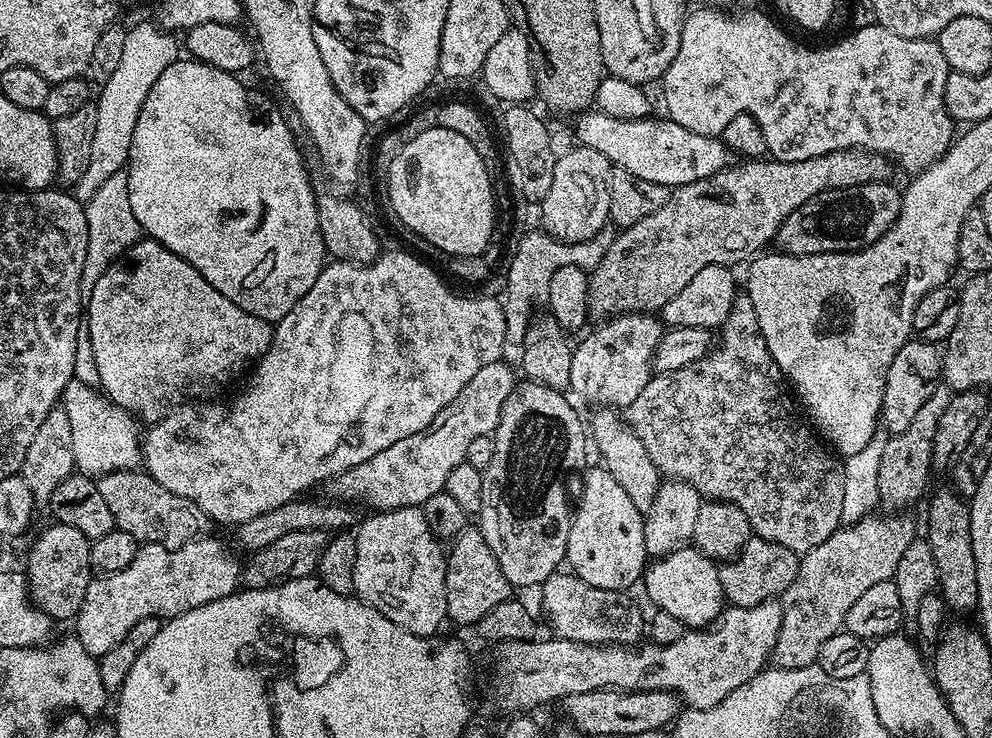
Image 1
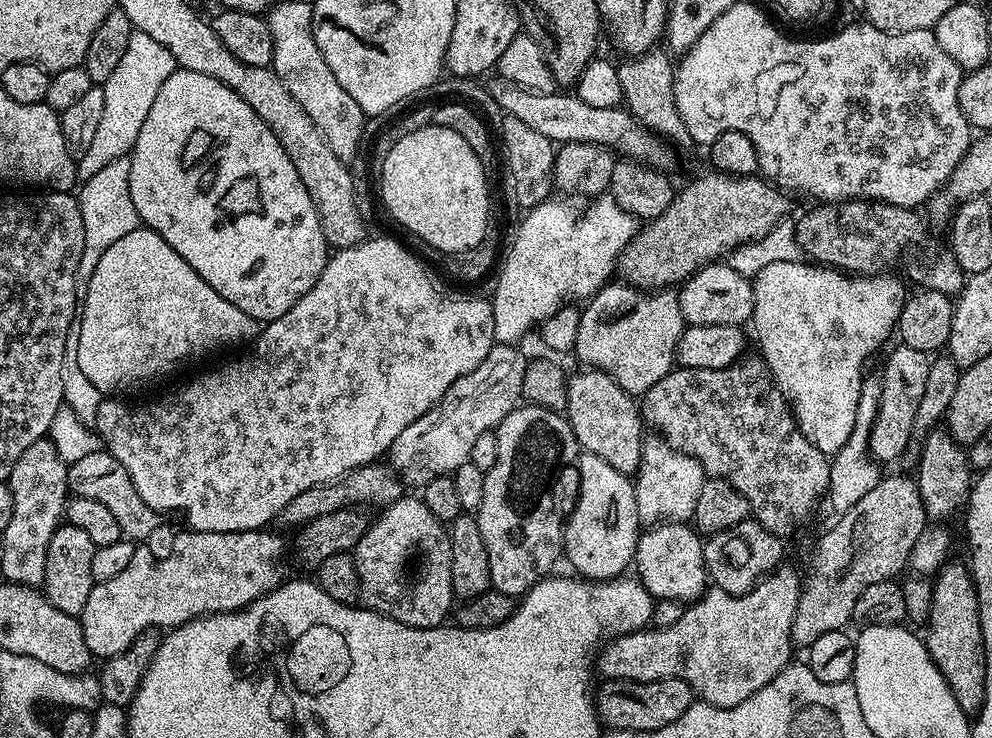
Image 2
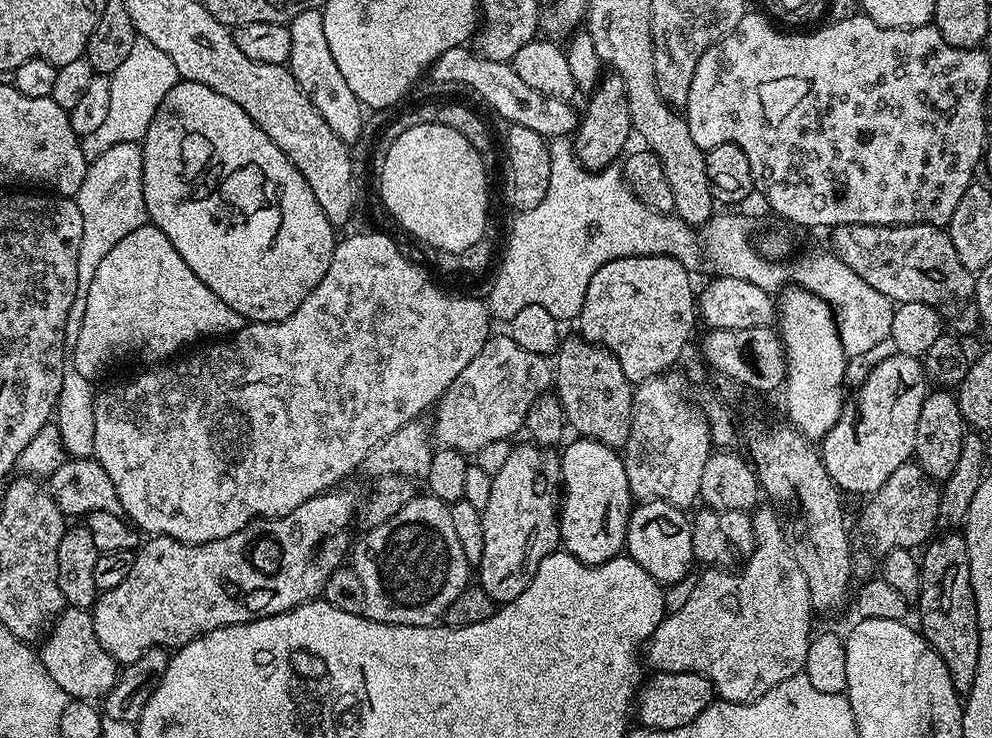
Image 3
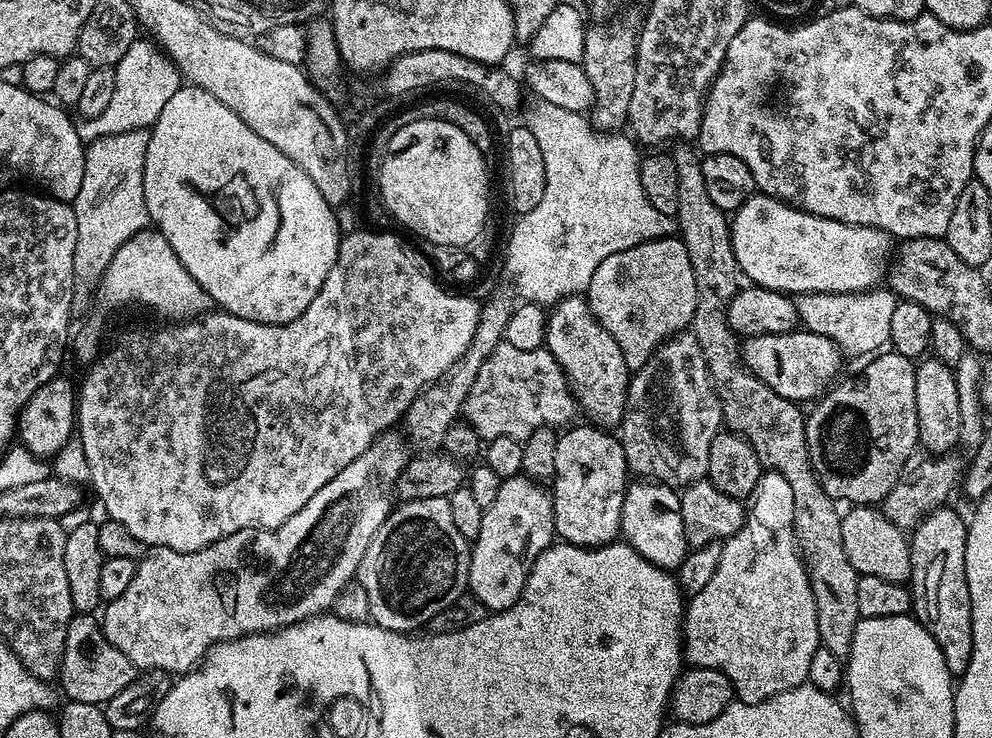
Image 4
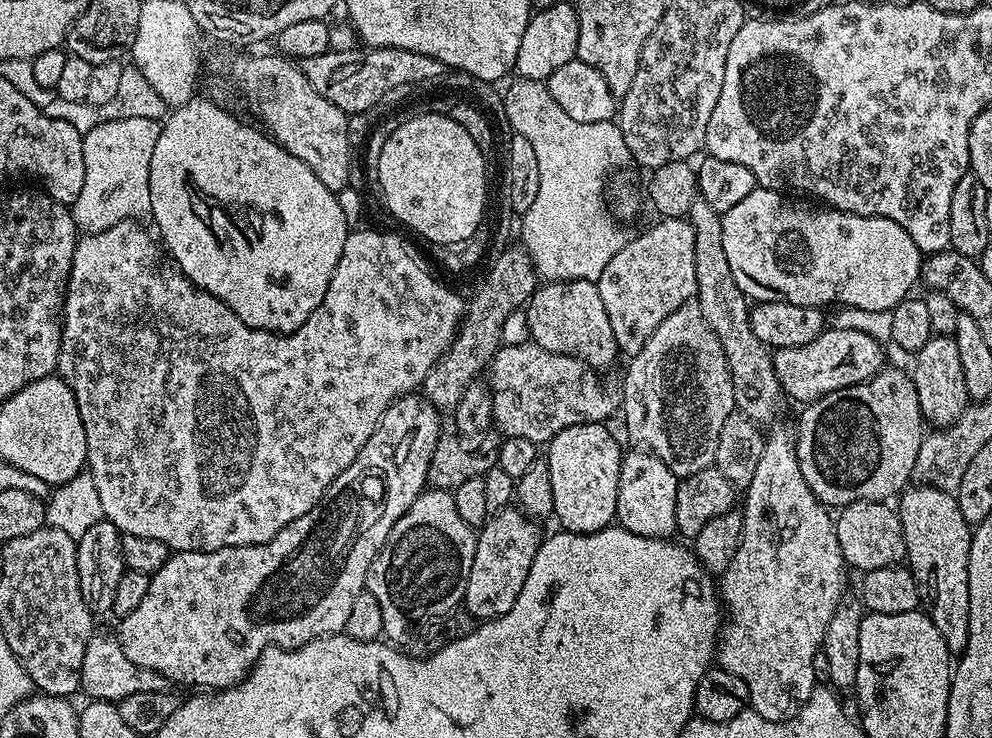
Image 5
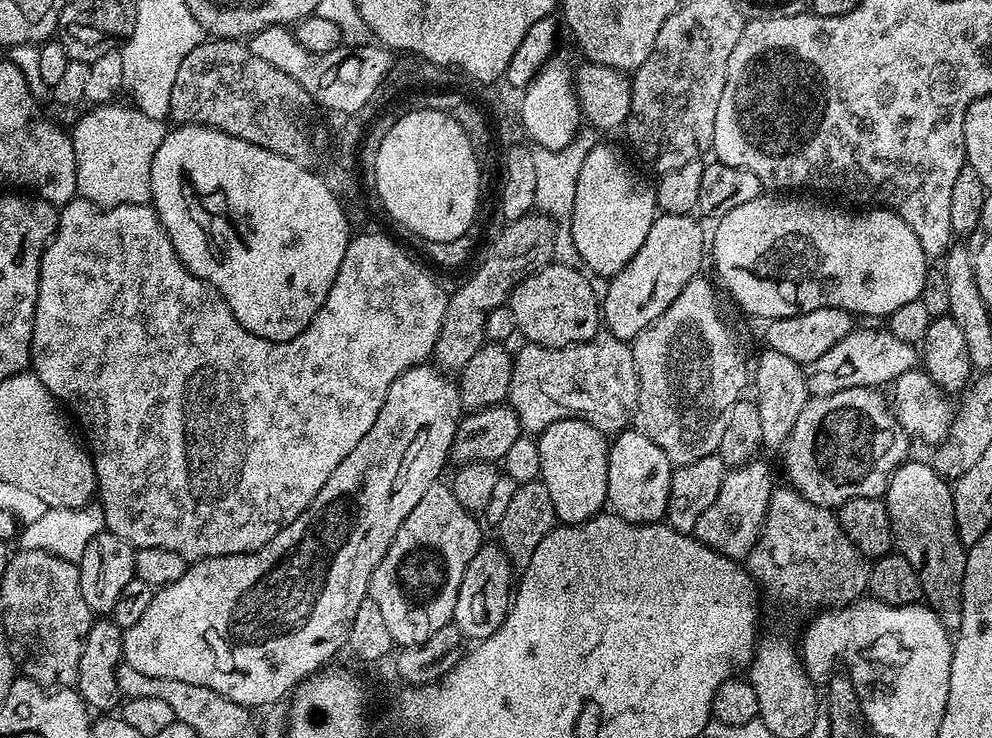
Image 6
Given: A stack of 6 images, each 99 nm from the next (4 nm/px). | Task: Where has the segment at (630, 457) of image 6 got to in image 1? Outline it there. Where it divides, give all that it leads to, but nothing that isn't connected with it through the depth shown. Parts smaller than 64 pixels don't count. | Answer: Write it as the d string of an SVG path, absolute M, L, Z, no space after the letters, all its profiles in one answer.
M685 546L653 559L645 567L643 584L644 592L653 604L651 607L678 618L678 622L682 622L688 630L707 628L726 607L717 561L702 554L695 546Z

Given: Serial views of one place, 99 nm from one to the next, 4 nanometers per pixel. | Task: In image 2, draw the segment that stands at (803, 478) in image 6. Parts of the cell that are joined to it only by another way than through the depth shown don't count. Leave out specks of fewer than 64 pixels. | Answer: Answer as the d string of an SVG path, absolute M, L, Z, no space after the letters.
M900 344L882 364L884 381L882 382L881 404L878 406L877 420L870 434L868 451L877 461L896 460L908 448L914 439L915 415L926 385L926 376L930 371L929 353L922 350L910 350L910 346Z

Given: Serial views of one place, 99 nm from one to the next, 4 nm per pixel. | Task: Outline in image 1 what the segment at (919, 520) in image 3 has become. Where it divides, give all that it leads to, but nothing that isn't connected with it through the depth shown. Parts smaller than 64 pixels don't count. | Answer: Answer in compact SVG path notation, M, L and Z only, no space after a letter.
M869 514L854 524L843 525L821 545L801 555L798 574L794 574L794 582L790 582L779 601L782 620L770 657L775 667L805 668L808 664L816 664L822 644L843 629L850 606L854 606L854 602L858 602L858 598L862 598L862 594L866 594L870 586L878 586L878 582L895 577L903 551L916 539L916 528L910 517L902 516L906 514L876 515Z

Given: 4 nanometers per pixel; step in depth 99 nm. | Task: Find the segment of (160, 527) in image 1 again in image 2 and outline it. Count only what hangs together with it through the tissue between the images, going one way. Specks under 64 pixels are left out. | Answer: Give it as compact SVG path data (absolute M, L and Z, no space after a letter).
M107 450L86 454L86 458L78 458L78 462L68 465L68 491L72 496L85 496L94 498L94 502L102 502L102 506L114 514L118 526L122 526L124 536L133 542L148 542L160 528L161 513L142 502L142 494L134 490L126 466L122 466L122 462L115 460Z

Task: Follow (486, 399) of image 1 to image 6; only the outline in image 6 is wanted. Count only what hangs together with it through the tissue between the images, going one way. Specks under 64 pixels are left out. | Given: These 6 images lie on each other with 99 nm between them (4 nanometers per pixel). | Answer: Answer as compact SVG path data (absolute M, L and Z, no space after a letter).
M607 330L597 332L595 338L565 348L544 348L531 342L515 353L507 403L518 414L521 429L528 434L539 434L559 420L581 420L599 432L623 432L633 423L638 406L638 370L631 343L614 338Z

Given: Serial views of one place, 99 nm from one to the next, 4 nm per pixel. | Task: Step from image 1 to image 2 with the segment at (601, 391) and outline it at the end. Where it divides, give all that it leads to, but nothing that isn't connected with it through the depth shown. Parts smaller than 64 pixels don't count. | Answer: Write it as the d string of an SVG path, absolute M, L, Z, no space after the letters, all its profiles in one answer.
M609 282L585 304L588 305L583 305L580 314L574 349L574 356L581 360L581 365L610 374L610 378L633 398L643 397L654 382L662 382L662 378L672 371L676 364L676 347L686 327L680 297L675 291L645 290L623 282Z

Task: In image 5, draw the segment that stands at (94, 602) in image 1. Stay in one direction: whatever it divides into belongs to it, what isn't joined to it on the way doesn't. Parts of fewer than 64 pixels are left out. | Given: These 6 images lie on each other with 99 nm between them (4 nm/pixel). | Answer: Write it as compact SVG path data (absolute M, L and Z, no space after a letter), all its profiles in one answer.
M409 394L395 400L392 405L382 414L380 425L370 434L366 446L362 446L360 453L334 478L334 482L322 494L322 498L314 504L309 512L302 514L302 518L294 518L290 526L286 526L273 538L265 544L251 544L250 546L230 546L222 550L210 550L209 552L172 552L168 561L149 578L149 590L144 595L142 602L134 607L130 614L126 614L124 619L119 621L120 636L118 642L130 658L139 668L145 670L154 670L162 674L173 685L176 684L197 684L200 690L219 690L221 688L234 688L245 676L251 672L252 668L260 659L260 655L267 648L273 646L278 648L300 648L306 642L316 640L320 636L331 636L344 632L346 622L350 618L350 610L354 610L354 598L365 591L368 583L368 567L372 564L377 552L382 550L394 522L410 510L410 506L419 498L420 493L425 491L426 481L428 479L428 467L430 466L430 454L434 454L434 446L442 434L440 428L441 413L436 411L436 407L423 395Z

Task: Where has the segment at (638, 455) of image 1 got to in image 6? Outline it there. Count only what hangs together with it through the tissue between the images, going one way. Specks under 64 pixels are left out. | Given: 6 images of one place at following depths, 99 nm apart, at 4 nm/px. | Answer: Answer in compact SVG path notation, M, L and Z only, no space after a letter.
M568 262L547 264L542 270L527 276L509 296L507 307L512 309L519 335L524 335L525 341L541 344L544 348L565 348L571 344L592 340L597 332L601 331L602 304L598 299L598 292L592 289L591 282L587 280L589 277L579 267L572 267L576 266Z

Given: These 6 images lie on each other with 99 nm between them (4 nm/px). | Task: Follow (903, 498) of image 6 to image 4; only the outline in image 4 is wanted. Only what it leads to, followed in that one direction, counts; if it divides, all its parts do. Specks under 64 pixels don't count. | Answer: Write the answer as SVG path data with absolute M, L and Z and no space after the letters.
M949 506L934 509L910 532L912 550L912 612L934 638L946 666L959 674L966 670L972 653L972 607L966 582L966 538L968 526Z

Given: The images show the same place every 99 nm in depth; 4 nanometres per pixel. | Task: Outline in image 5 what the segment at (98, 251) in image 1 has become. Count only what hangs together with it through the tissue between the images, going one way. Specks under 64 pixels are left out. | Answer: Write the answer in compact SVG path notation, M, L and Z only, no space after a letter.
M126 117L114 121L104 121L84 134L82 156L84 158L84 182L82 194L72 203L72 217L76 219L81 233L101 232L123 220L133 219L139 208L148 208L150 202L150 158L154 154L154 142L162 127L159 119L150 117Z

